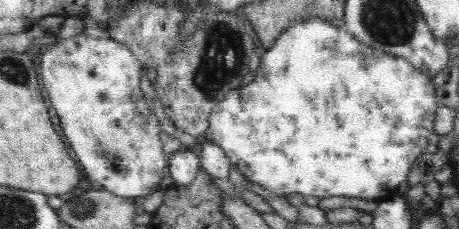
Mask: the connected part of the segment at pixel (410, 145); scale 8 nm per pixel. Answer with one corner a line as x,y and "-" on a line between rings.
306,16
295,20
275,39
274,45
262,55
254,80
246,86
230,90
211,111
204,137
219,145
227,158
237,165
239,172
247,180
257,182
275,196
298,192
303,196
315,196
319,200
328,196
346,196
380,201
391,198
396,194
398,186
404,180
407,181
411,164
421,156
422,150
429,144
430,134
434,132
437,106
439,106
439,101
435,85
425,73
413,67
409,61
372,49
345,30
343,21
335,24
327,19

